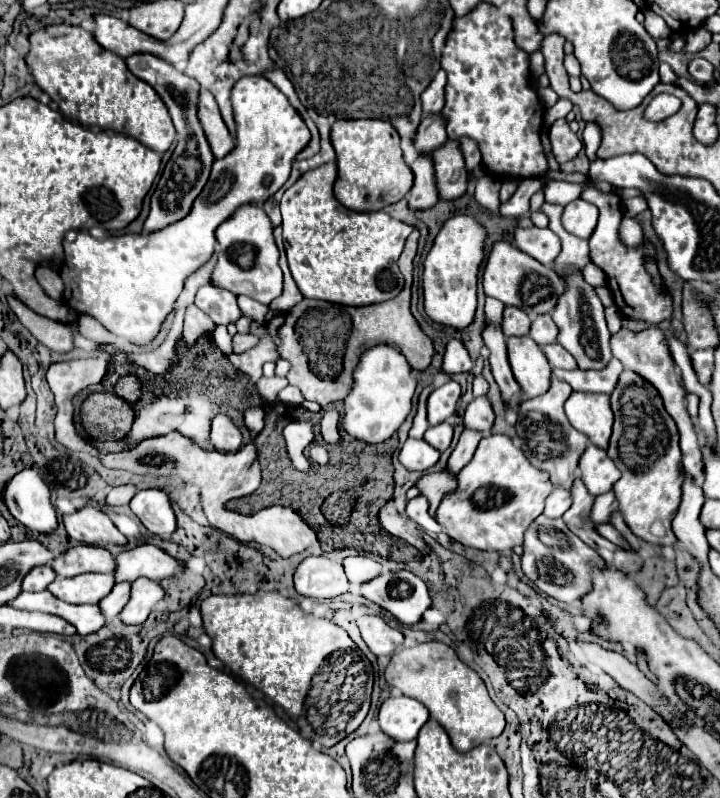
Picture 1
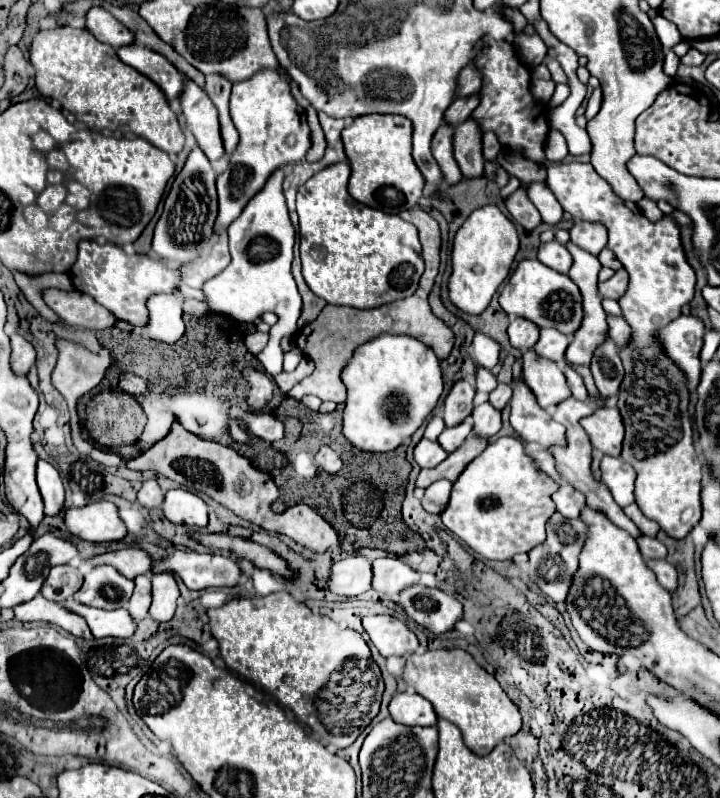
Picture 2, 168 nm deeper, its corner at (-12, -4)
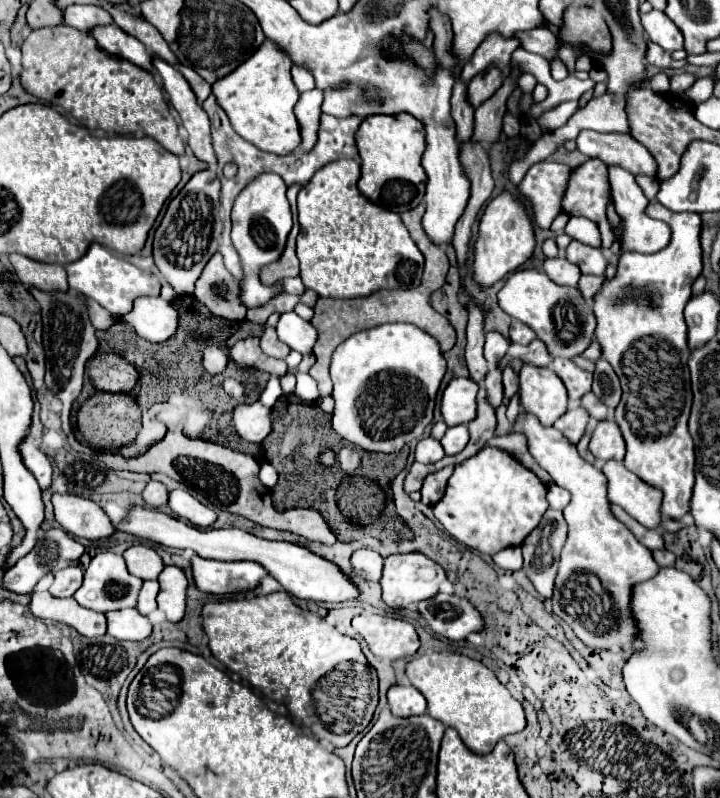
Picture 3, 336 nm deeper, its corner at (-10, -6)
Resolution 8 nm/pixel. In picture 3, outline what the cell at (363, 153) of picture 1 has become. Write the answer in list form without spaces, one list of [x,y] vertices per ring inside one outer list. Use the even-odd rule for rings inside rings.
[[[411,114],[367,116],[359,132],[355,132],[355,142],[361,156],[361,178],[357,188],[367,200],[391,212],[407,212],[423,200],[425,172],[421,154],[425,150],[425,132],[417,118]]]

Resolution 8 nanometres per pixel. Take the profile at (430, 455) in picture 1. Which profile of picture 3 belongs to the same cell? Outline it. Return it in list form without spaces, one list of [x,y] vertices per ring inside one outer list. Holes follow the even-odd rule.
[[[431,436],[419,440],[419,444],[415,448],[415,460],[417,462],[423,462],[423,464],[435,464],[443,456],[445,456],[445,452],[443,452],[441,444],[437,440],[433,440]]]

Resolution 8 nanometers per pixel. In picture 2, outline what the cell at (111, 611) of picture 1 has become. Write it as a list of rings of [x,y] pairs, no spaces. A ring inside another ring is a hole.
[[[137,576],[133,598],[129,600],[129,614],[133,614],[133,618],[137,618],[137,620],[143,620],[147,616],[151,600],[153,600],[151,578],[149,576]]]

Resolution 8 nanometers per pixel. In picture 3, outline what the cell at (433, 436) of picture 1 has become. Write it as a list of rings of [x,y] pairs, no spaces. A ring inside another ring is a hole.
[[[453,426],[441,438],[441,446],[443,446],[445,454],[459,454],[467,442],[469,442],[467,426]]]

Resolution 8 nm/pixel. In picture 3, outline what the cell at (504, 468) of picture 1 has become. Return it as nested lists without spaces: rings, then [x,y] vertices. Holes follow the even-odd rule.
[[[485,446],[453,470],[445,496],[433,506],[433,516],[461,544],[493,556],[501,550],[521,546],[537,528],[543,512],[549,508],[545,494],[547,486],[509,452]]]

